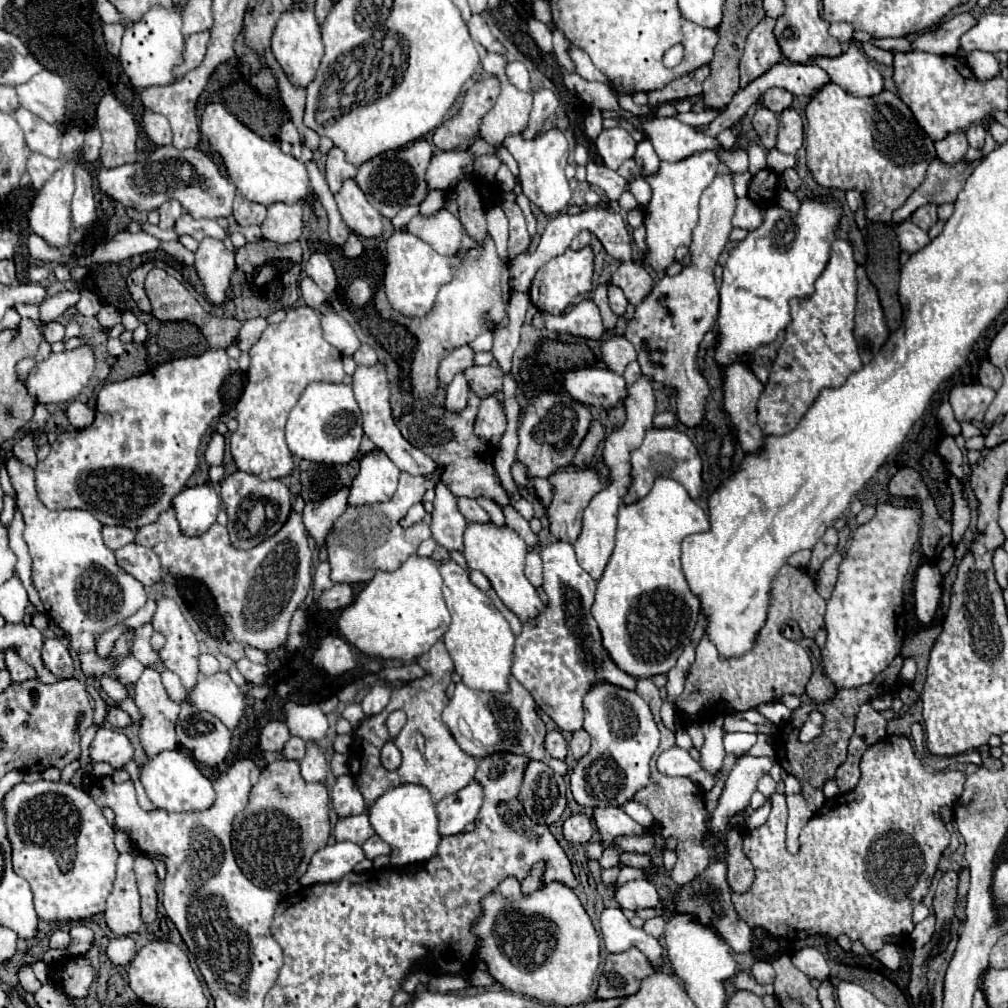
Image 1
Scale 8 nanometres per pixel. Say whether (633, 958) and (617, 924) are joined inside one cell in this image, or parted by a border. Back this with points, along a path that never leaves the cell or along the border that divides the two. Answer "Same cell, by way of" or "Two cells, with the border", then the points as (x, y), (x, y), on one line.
Two cells, with the border (609, 954), (620, 954), (629, 950), (629, 948), (637, 947), (643, 954), (647, 955), (651, 964), (658, 969)

